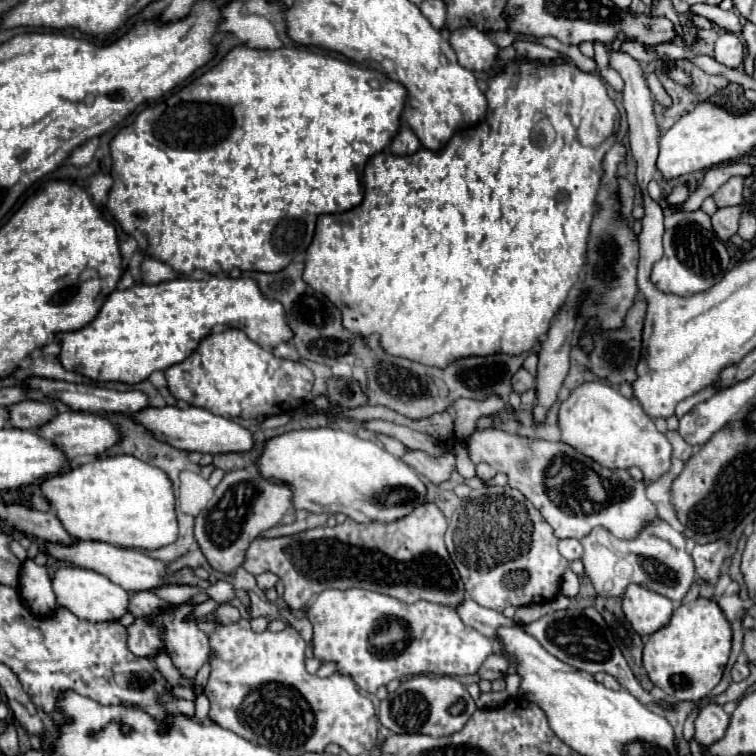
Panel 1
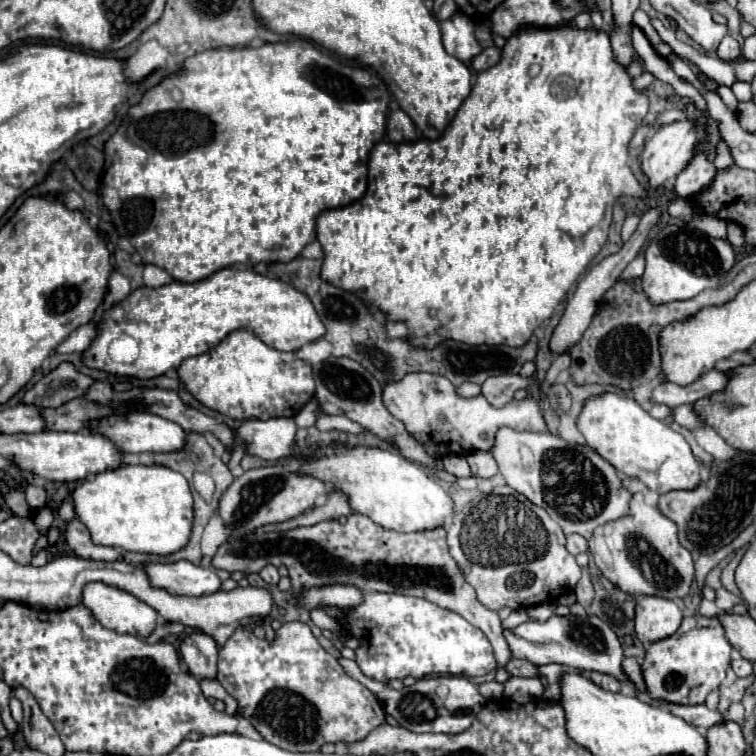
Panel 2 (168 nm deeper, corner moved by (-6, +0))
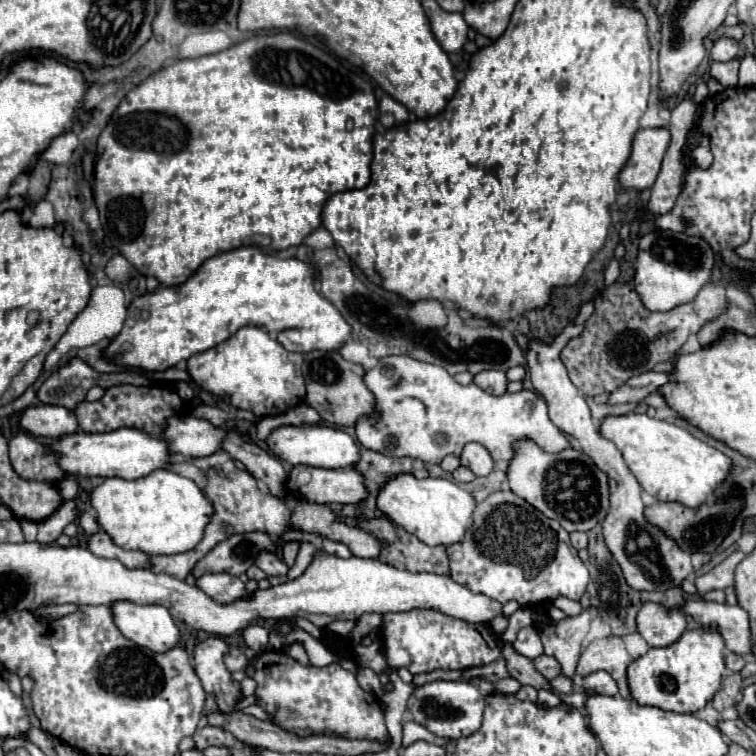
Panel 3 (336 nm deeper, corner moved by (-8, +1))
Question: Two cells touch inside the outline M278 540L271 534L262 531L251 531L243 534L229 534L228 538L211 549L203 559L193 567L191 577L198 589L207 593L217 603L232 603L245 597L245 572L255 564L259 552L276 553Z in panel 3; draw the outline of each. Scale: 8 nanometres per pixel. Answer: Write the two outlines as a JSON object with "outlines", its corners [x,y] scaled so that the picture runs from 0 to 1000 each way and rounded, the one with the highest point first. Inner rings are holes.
{"outlines":[[[[347,702],[303,706],[302,712],[279,726],[255,750],[253,763],[258,766],[272,758],[300,758],[321,763],[337,746],[343,730],[365,731],[368,714]]],[[[272,758],[257,766],[262,779],[274,784],[287,798],[307,798],[324,790],[324,766],[300,758]]]]}

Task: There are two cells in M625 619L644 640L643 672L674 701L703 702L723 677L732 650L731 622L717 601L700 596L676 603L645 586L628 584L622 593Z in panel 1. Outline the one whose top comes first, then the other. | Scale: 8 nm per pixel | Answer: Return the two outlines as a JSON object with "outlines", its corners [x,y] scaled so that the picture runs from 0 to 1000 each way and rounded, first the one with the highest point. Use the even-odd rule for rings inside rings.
{"outlines":[[[[831,772],[823,784],[827,819],[851,845],[885,824],[894,798],[853,775]]],[[[926,788],[898,796],[885,824],[852,847],[851,889],[892,927],[930,929],[956,896],[968,860],[967,823],[948,795]]]]}

